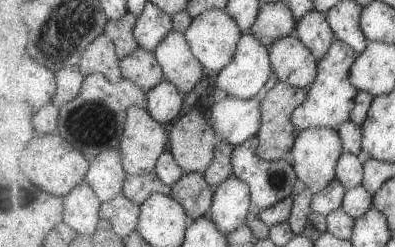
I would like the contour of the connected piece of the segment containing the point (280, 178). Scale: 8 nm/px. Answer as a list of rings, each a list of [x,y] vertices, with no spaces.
[[[257,136],[251,137],[242,145],[234,148],[232,153],[232,165],[234,165],[234,176],[246,181],[250,185],[252,206],[258,209],[274,207],[287,197],[292,196],[295,185],[299,182],[294,165],[285,160],[270,161],[261,158],[258,154],[260,139]]]

